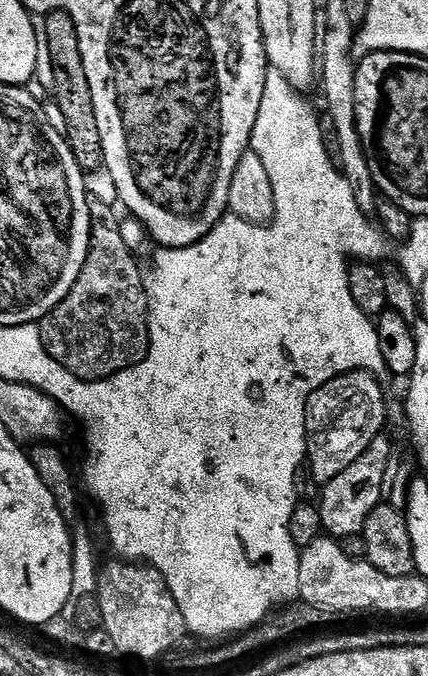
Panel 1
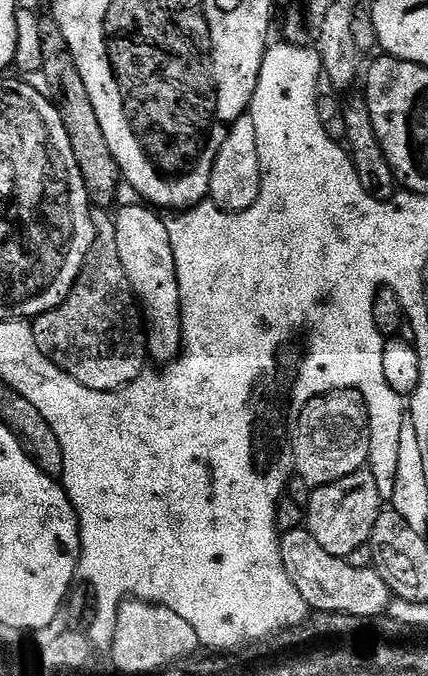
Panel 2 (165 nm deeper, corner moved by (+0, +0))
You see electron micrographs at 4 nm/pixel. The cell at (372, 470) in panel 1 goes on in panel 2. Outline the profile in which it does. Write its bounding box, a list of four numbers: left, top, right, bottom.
[306,467,382,558]

